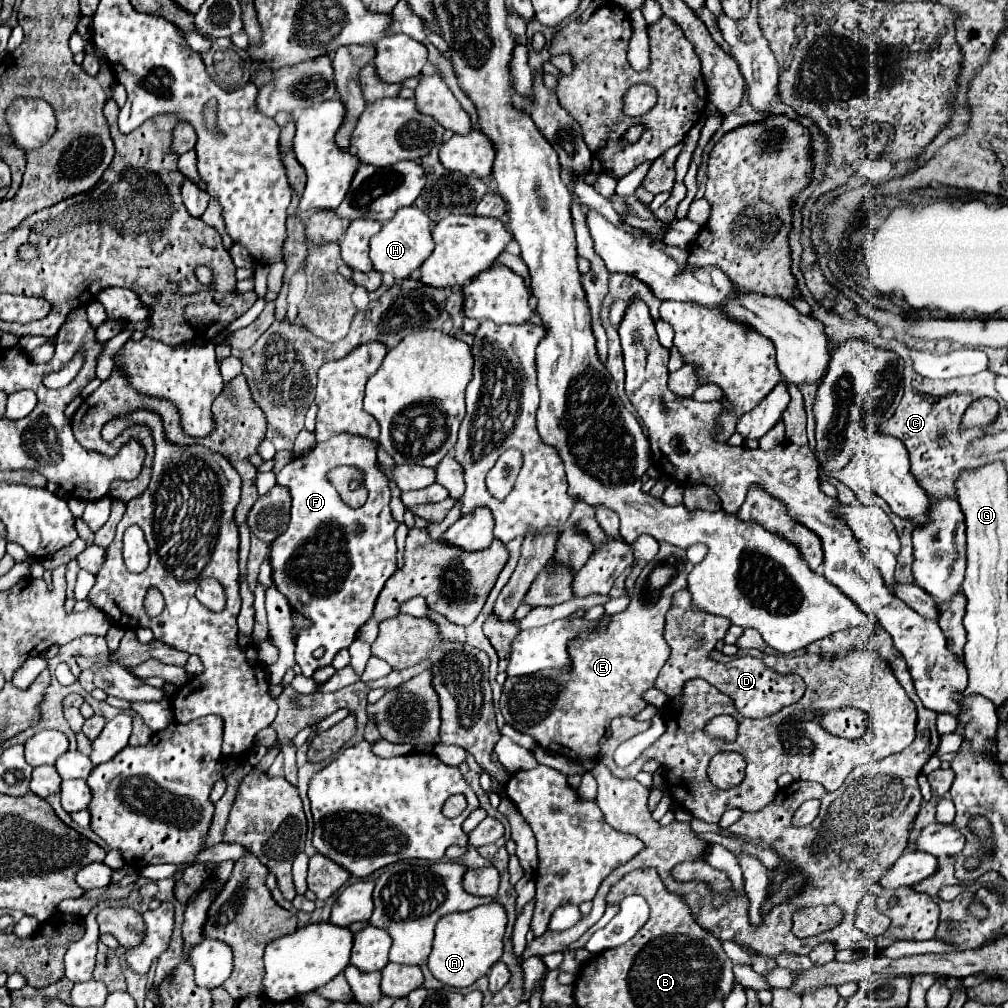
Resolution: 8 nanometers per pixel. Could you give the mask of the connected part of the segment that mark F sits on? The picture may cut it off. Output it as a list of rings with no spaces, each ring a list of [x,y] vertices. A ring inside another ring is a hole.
[[[336,435],[324,443],[316,443],[314,449],[302,457],[294,457],[280,473],[276,473],[276,485],[288,487],[292,497],[292,517],[288,529],[278,535],[268,551],[272,565],[272,581],[278,591],[288,599],[292,611],[300,611],[304,619],[310,619],[310,627],[296,631],[296,663],[302,667],[304,677],[320,667],[332,663],[334,655],[340,649],[350,647],[356,639],[358,629],[370,619],[374,601],[382,591],[386,579],[396,571],[396,541],[394,533],[398,529],[396,519],[390,511],[390,487],[386,477],[378,471],[376,459],[376,441],[358,437],[358,435]],[[338,465],[350,465],[364,473],[362,485],[368,489],[368,501],[360,509],[346,507],[338,491],[326,481],[326,471]]]

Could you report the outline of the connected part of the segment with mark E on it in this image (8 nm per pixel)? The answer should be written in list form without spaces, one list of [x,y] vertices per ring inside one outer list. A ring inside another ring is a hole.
[[[658,549],[658,555],[642,569],[638,575],[630,605],[613,615],[610,622],[596,631],[584,631],[584,635],[578,635],[568,643],[568,655],[572,655],[572,667],[568,671],[536,671],[532,675],[520,675],[520,677],[508,677],[502,689],[500,697],[500,711],[508,725],[512,725],[516,731],[530,735],[540,747],[546,751],[564,755],[574,761],[582,759],[596,759],[600,753],[600,743],[610,731],[610,721],[620,715],[636,715],[646,707],[646,701],[642,701],[642,693],[650,689],[658,677],[658,671],[666,663],[670,655],[670,647],[664,641],[664,615],[670,609],[672,595],[678,589],[686,587],[686,577],[692,571],[692,565],[688,563],[684,549]],[[652,573],[662,573],[662,581],[650,583]]]

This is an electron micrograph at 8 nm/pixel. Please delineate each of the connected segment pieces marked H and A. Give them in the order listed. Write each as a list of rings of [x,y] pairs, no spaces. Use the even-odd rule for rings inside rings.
[[[400,207],[396,215],[382,225],[382,229],[370,239],[370,259],[376,271],[392,273],[394,279],[410,277],[434,251],[434,241],[430,235],[430,219],[418,207]]]
[[[492,901],[490,905],[474,907],[464,913],[448,913],[436,925],[434,947],[428,957],[430,973],[444,985],[470,987],[476,979],[488,973],[488,969],[502,955],[502,939],[506,931],[506,911]]]

